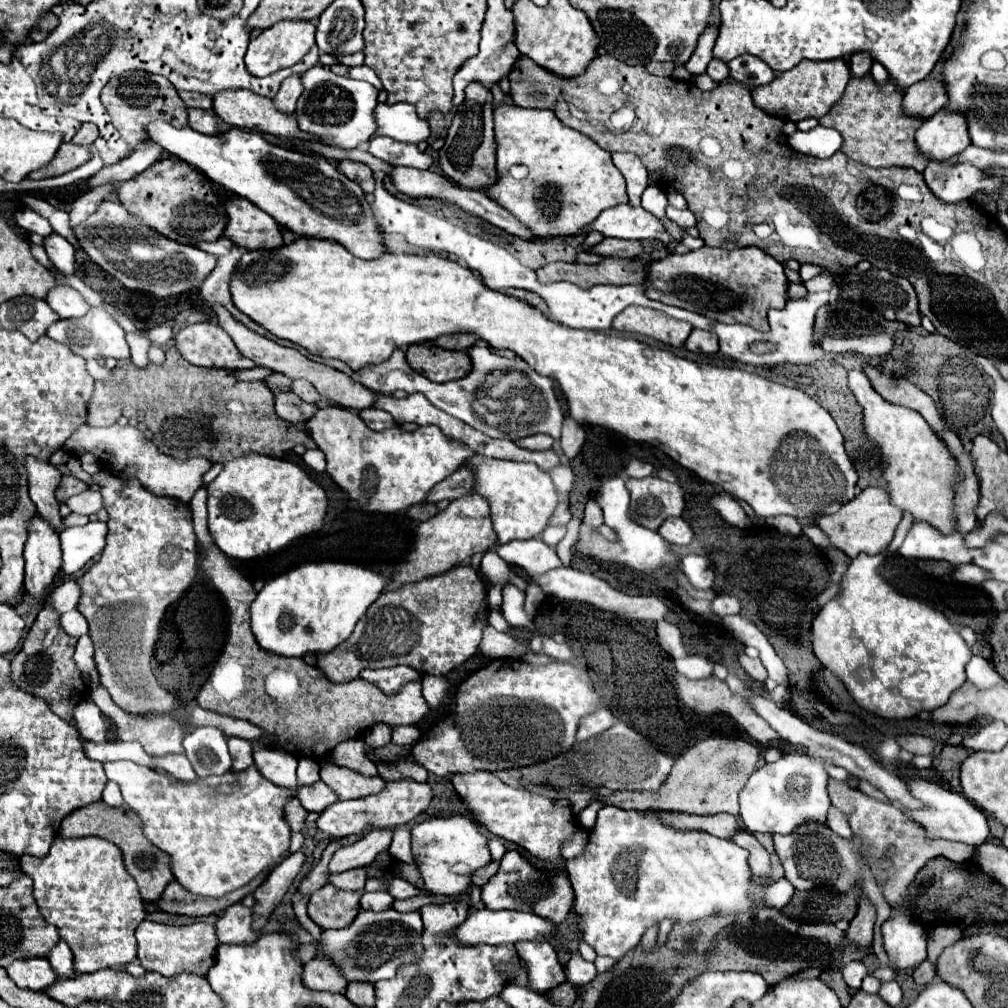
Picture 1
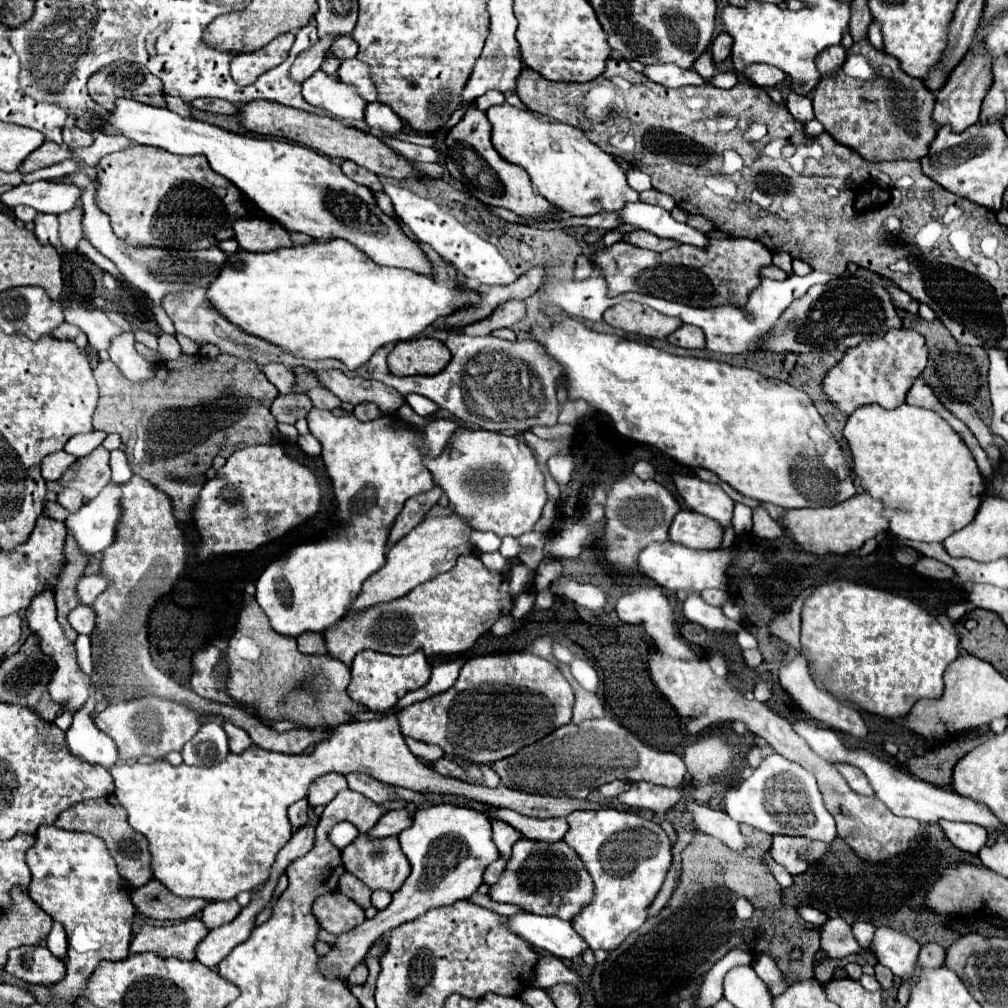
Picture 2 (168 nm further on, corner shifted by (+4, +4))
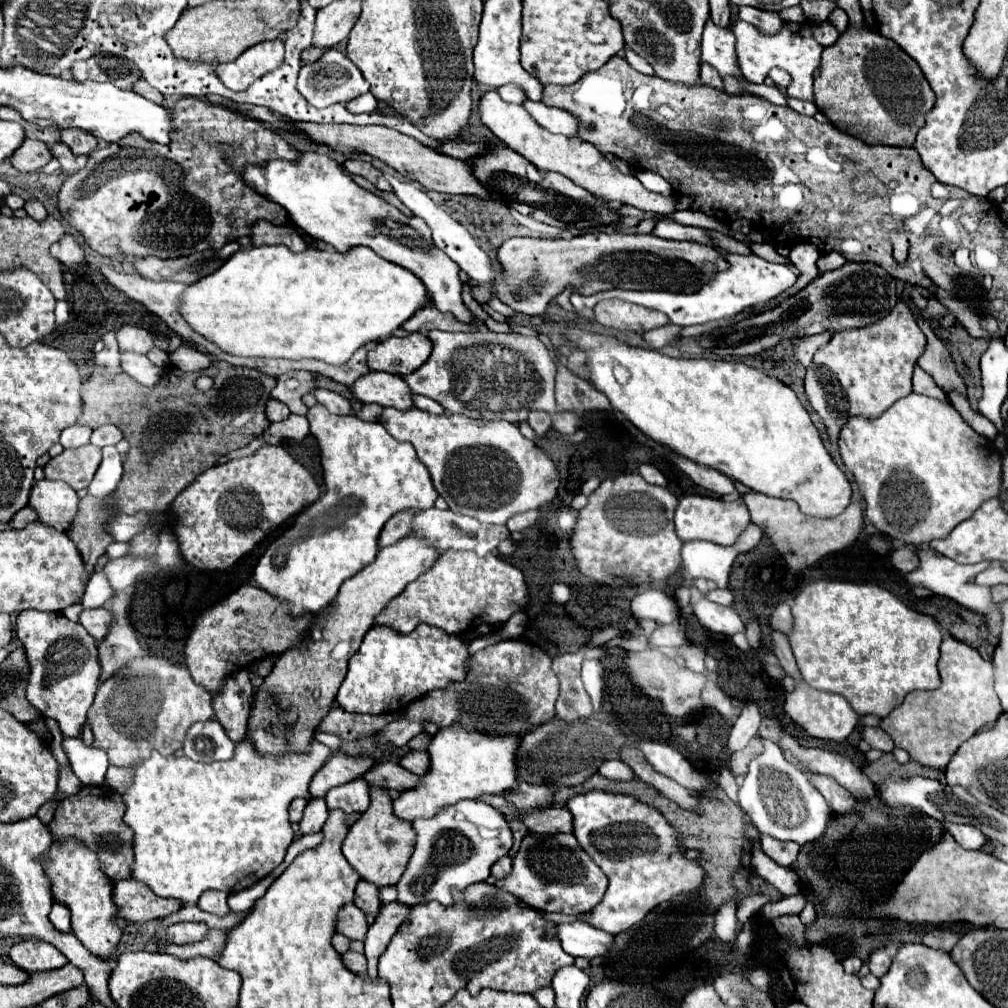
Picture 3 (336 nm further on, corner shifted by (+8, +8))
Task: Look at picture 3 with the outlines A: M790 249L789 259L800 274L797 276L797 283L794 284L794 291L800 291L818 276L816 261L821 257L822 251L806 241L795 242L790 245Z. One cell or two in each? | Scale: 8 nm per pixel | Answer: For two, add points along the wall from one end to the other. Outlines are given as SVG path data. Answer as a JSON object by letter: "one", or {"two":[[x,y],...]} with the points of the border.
{"A":"one"}

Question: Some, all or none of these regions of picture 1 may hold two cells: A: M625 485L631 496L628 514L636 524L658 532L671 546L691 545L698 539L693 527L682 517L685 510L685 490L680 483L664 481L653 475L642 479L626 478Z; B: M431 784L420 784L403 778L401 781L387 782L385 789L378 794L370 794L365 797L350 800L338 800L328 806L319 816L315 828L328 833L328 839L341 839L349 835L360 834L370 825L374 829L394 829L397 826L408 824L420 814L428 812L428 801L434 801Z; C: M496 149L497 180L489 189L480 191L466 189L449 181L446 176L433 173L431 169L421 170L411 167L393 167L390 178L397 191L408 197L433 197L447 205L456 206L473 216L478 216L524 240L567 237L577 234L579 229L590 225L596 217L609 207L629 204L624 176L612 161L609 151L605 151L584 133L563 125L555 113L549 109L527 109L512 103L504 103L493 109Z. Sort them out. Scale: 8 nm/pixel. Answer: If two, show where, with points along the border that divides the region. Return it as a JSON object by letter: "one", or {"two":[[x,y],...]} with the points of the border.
{"A":{"two":[[681,517],[668,517],[657,531]]},"B":"one","C":{"two":[[484,192],[506,208],[540,238]]}}

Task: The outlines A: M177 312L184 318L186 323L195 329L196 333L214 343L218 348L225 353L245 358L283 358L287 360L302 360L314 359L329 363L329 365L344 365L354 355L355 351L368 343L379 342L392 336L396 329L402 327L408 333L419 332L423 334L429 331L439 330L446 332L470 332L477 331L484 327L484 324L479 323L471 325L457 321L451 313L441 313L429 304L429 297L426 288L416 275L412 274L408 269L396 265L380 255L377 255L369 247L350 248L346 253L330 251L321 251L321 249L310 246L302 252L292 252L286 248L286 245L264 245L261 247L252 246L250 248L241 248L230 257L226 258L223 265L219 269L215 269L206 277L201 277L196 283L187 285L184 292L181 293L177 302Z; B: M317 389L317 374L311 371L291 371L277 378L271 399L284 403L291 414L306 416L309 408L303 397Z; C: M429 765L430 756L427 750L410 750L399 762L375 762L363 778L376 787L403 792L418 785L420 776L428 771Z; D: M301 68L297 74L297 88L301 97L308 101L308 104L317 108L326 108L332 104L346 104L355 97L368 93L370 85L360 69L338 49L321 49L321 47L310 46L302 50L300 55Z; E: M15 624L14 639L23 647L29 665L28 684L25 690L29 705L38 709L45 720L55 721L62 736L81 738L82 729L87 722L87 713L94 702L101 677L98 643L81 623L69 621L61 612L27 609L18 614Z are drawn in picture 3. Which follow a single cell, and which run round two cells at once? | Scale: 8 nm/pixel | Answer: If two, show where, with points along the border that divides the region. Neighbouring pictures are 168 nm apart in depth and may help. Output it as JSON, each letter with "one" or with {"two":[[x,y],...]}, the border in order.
{"A":{"two":[[428,304],[418,308],[401,326]]},"B":"one","C":{"two":[[399,762],[408,771],[414,772],[419,776]]},"D":{"two":[[324,50],[315,61],[301,66]]},"E":"one"}

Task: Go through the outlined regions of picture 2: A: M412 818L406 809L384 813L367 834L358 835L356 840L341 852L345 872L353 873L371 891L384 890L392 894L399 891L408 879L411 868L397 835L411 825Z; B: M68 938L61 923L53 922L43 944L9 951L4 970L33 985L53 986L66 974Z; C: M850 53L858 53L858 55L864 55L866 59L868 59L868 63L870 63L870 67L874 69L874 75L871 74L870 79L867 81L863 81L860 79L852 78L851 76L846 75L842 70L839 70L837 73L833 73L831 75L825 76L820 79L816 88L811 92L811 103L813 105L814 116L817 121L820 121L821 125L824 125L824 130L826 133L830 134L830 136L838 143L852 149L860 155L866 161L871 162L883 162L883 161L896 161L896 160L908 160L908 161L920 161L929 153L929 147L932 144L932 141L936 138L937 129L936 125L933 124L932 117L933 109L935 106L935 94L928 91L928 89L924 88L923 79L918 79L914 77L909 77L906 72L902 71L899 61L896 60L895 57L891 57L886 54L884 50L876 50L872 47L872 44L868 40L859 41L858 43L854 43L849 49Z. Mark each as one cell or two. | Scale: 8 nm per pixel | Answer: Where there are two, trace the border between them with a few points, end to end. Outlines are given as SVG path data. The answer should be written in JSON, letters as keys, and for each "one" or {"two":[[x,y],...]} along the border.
{"A":{"two":[[367,834],[370,838],[396,836]]},"B":{"two":[[44,943],[53,956],[64,960]]},"C":"one"}

